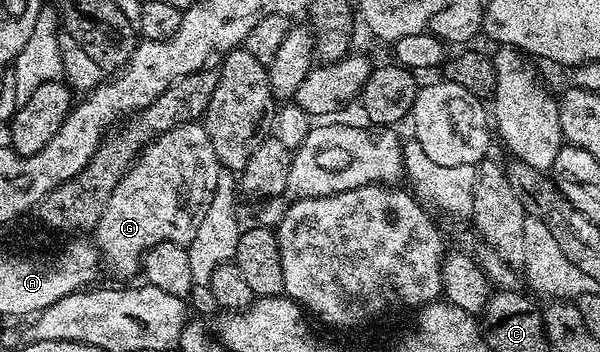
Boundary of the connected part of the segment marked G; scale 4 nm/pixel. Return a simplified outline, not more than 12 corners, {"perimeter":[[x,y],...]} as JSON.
{"perimeter":[[201,122],[147,144],[96,243],[138,275],[161,242],[193,242],[220,164]]}

